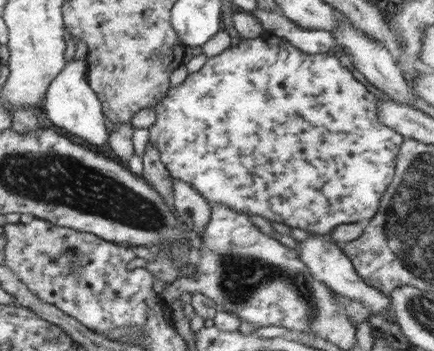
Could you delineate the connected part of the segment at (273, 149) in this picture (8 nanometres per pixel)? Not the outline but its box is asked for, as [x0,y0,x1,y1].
[148,34,404,234]

